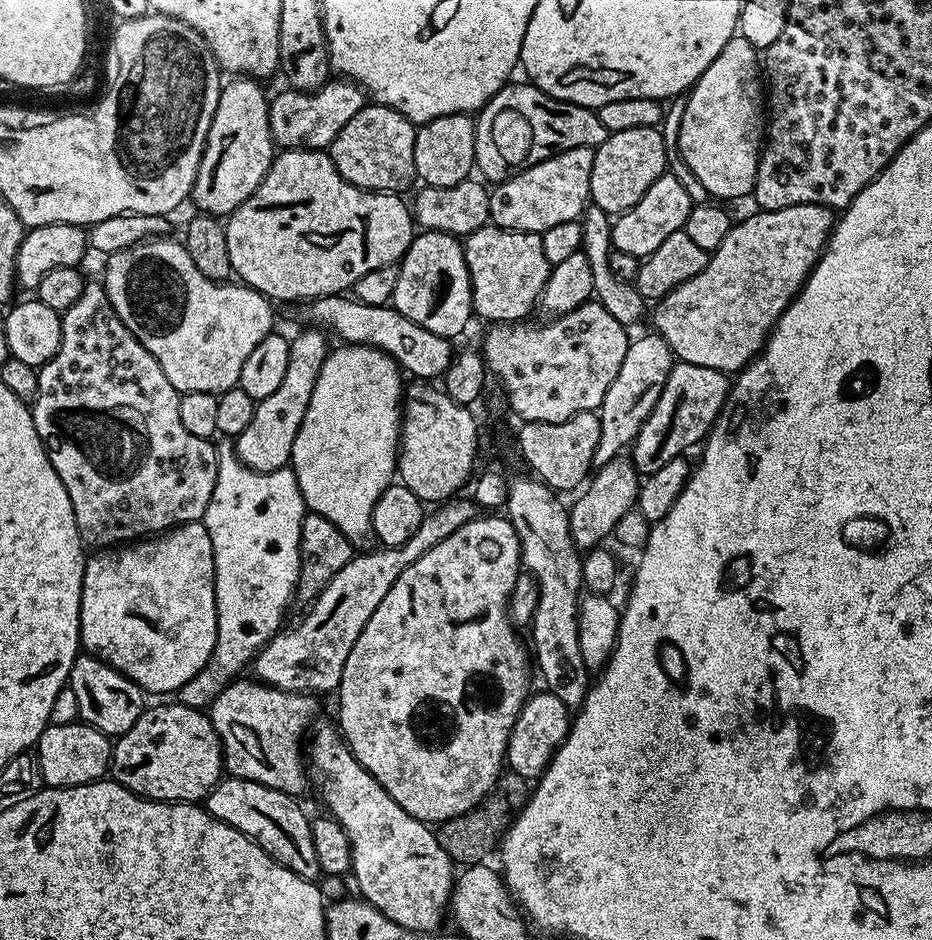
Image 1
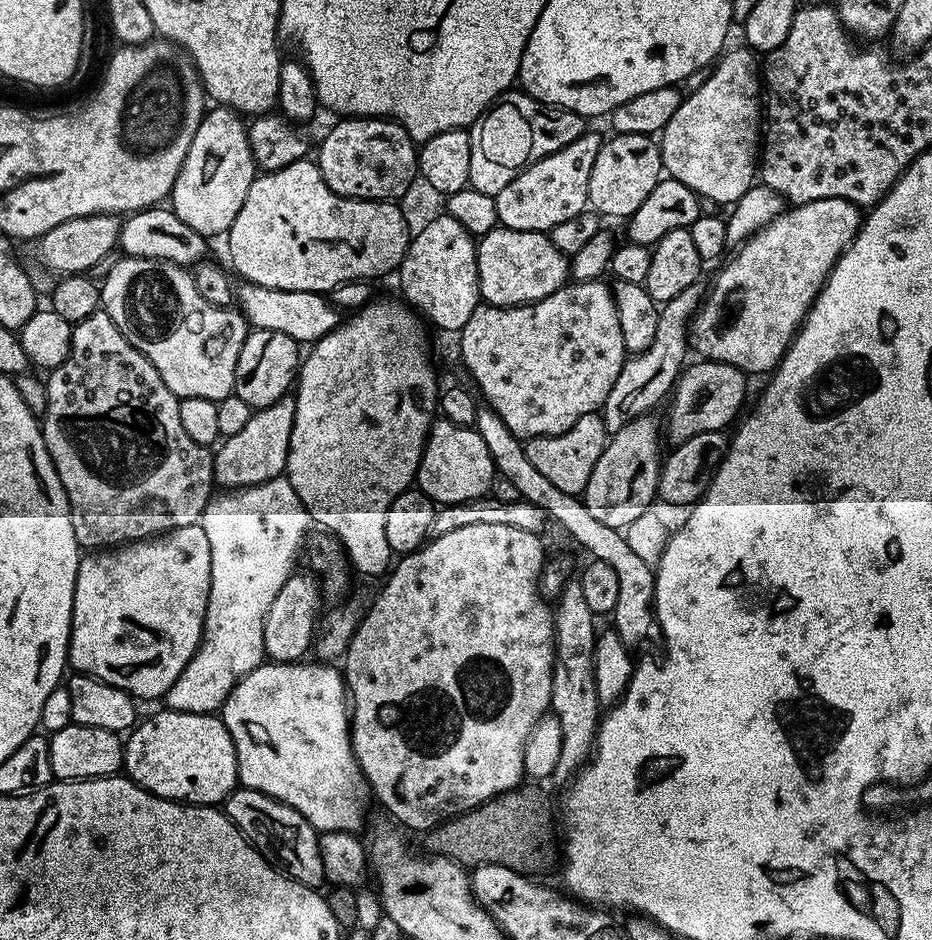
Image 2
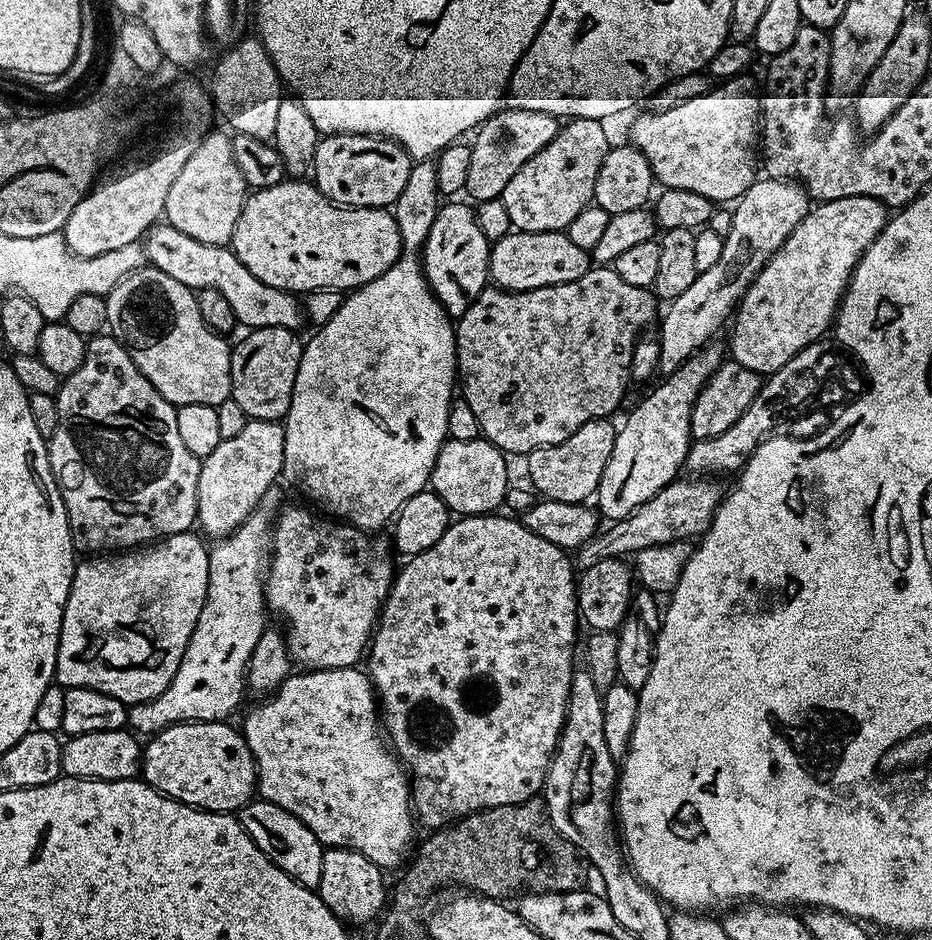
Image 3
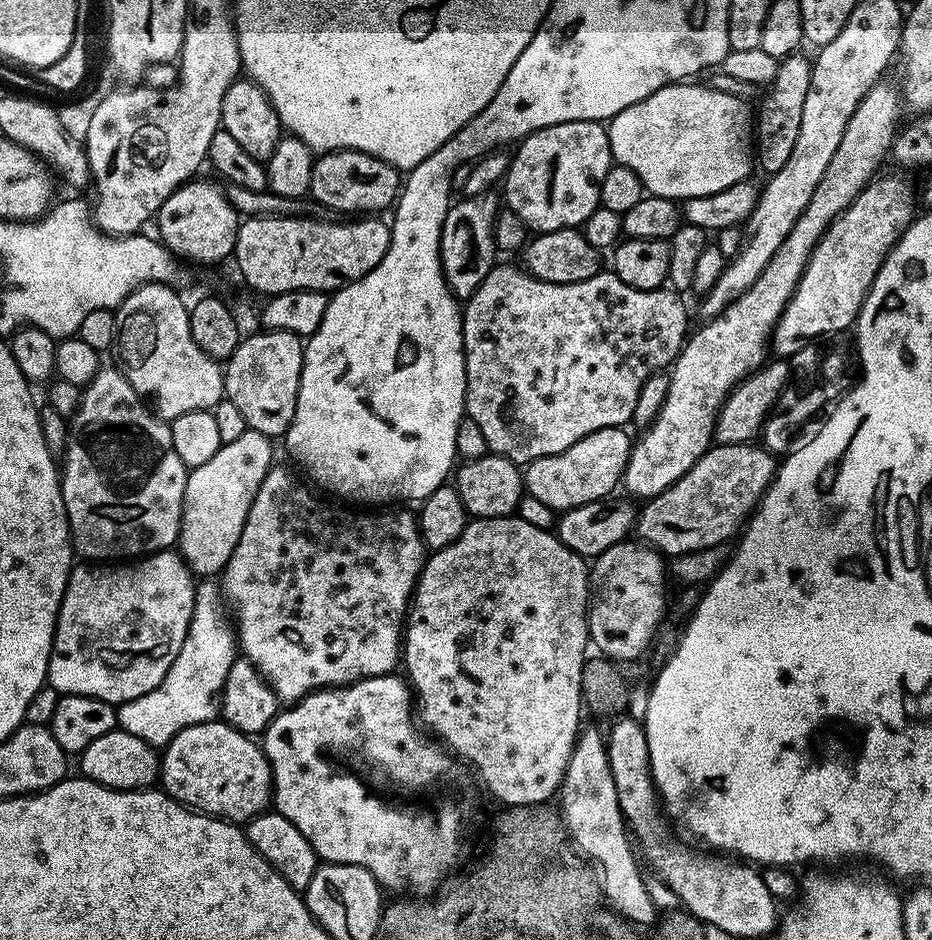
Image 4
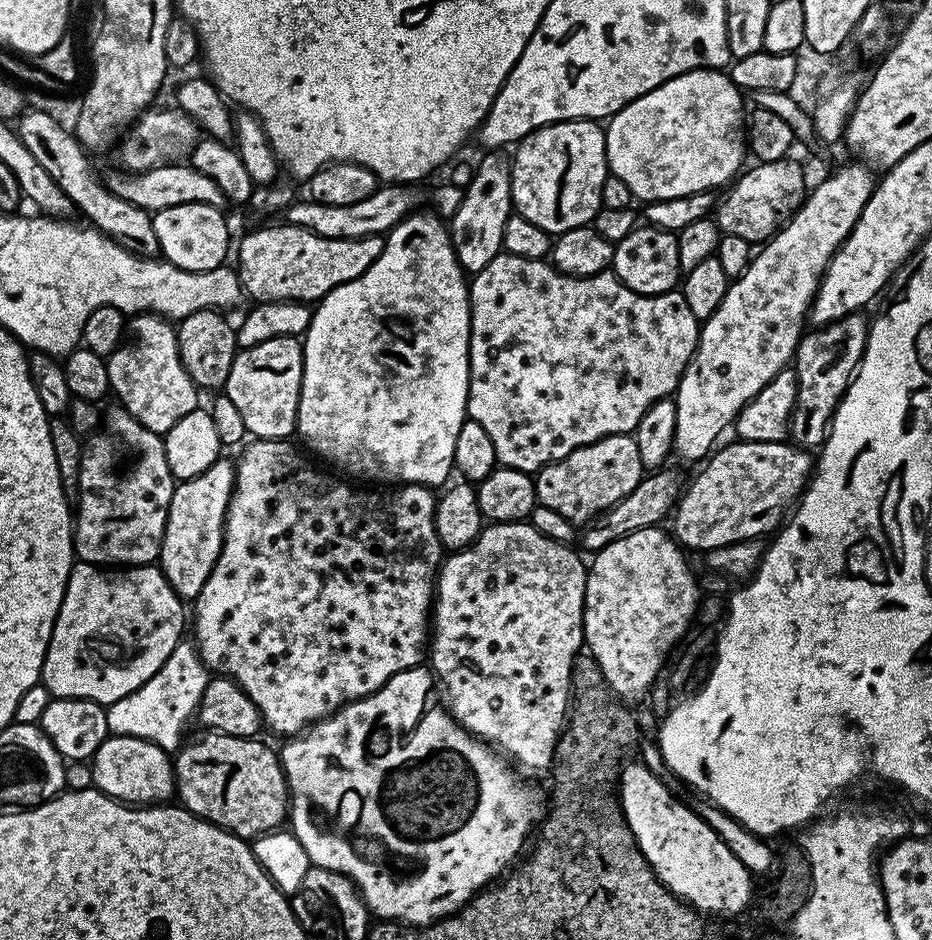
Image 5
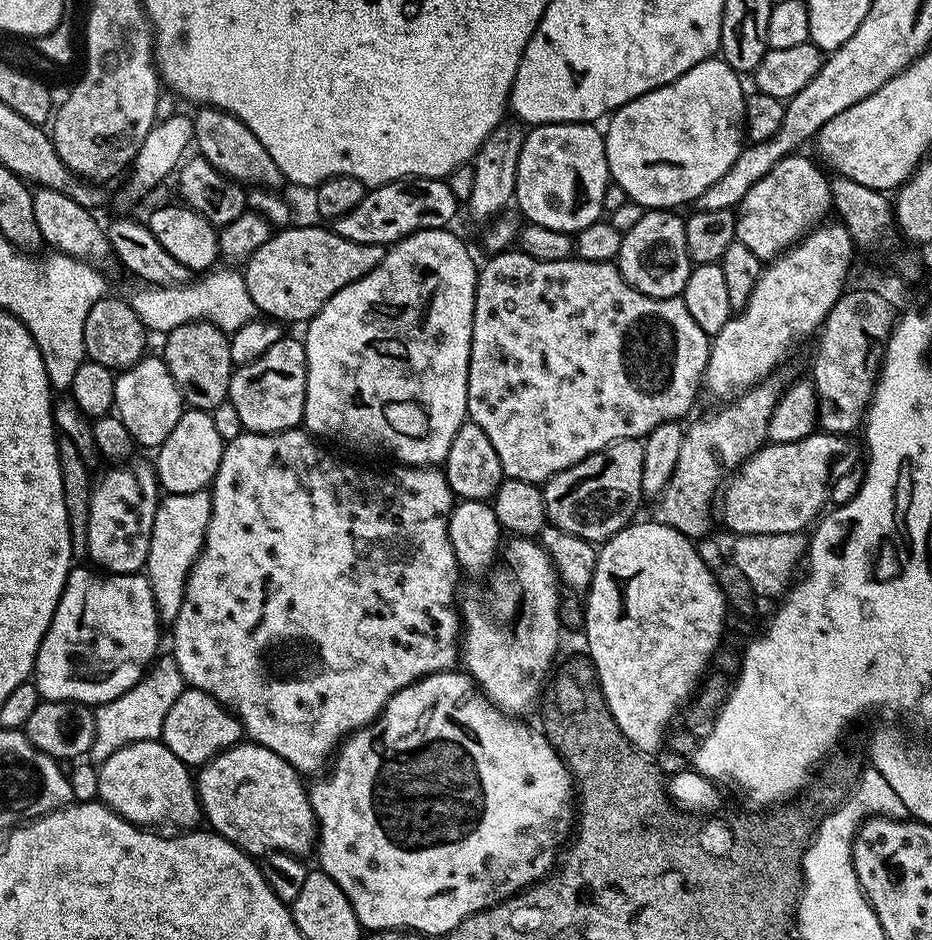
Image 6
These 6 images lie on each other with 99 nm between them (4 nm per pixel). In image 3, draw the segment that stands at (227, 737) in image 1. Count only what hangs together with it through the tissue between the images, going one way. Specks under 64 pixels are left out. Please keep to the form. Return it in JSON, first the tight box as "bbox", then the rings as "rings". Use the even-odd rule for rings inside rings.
{"bbox":[242,667,417,870],"rings":[[[359,667],[300,670],[298,674],[296,672],[287,676],[270,698],[263,702],[265,704],[260,704],[257,708],[249,710],[248,717],[244,720],[244,728],[242,727],[243,738],[250,746],[252,757],[256,760],[256,783],[259,795],[263,799],[282,806],[282,810],[290,810],[290,814],[294,814],[320,839],[321,845],[330,848],[349,848],[358,854],[366,854],[366,858],[370,858],[370,862],[374,862],[381,870],[396,868],[400,863],[403,865],[405,863],[404,855],[408,851],[408,855],[413,851],[412,835],[415,834],[417,828],[410,799],[410,777],[382,735],[382,720],[378,715],[378,697],[376,689],[372,686],[372,677],[368,675],[367,671],[361,670]]]}

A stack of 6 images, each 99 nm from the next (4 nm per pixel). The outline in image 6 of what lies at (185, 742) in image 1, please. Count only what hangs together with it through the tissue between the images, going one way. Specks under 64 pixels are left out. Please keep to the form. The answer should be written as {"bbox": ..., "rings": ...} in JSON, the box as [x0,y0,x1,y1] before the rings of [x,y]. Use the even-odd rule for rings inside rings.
{"bbox":[194,742,318,858],"rings":[[[241,742],[233,745],[232,748],[226,749],[224,752],[218,753],[204,767],[201,767],[194,776],[196,794],[200,798],[202,816],[205,821],[208,819],[207,827],[211,831],[217,832],[220,836],[225,836],[230,844],[235,844],[237,848],[241,848],[243,852],[247,852],[253,858],[263,858],[270,852],[291,852],[294,856],[303,857],[305,855],[304,852],[311,853],[313,851],[318,835],[318,825],[316,823],[316,815],[312,809],[312,803],[308,797],[309,789],[306,784],[304,788],[304,784],[300,780],[303,780],[301,773],[297,772],[291,764],[285,762],[278,754],[274,754],[274,750],[251,742]]]}

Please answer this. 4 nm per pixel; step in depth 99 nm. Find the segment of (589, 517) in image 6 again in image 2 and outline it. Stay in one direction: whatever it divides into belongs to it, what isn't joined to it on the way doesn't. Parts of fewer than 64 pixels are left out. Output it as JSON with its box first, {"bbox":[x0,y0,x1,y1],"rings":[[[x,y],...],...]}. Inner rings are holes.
{"bbox":[524,412,610,497],"rings":[[[600,412],[582,414],[570,430],[557,436],[536,436],[524,444],[527,459],[541,476],[551,485],[558,487],[568,495],[579,497],[586,490],[586,482],[590,482],[590,474],[594,474],[594,466],[598,466],[598,458],[602,458],[602,450],[608,444],[610,433],[604,424]]]}

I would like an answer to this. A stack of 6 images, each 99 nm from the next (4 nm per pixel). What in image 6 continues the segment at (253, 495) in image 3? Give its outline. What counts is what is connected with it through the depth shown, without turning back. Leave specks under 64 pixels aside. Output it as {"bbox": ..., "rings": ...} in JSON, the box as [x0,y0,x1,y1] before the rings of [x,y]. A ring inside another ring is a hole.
{"bbox":[146,490,212,622],"rings":[[[208,490],[194,494],[168,494],[156,505],[146,575],[154,594],[154,612],[159,619],[161,616],[167,622],[175,621],[178,610],[182,610],[186,582],[194,562],[204,549],[211,513],[212,493]]]}

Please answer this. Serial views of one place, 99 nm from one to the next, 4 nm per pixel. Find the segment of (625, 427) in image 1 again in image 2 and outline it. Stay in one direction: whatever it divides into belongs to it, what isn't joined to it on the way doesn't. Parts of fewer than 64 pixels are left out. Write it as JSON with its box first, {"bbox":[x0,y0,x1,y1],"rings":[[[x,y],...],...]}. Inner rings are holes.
{"bbox":[602,283,702,433],"rings":[[[697,283],[682,290],[678,298],[674,298],[661,307],[658,334],[654,334],[654,342],[645,352],[635,353],[631,358],[625,359],[622,370],[618,374],[618,382],[614,382],[606,398],[602,415],[609,433],[618,431],[622,426],[634,422],[640,416],[649,415],[653,411],[652,407],[664,395],[665,399],[675,389],[680,373],[684,371],[686,361],[689,359],[687,356],[688,352],[690,353],[690,321],[696,315],[696,309],[701,303],[702,288]]]}

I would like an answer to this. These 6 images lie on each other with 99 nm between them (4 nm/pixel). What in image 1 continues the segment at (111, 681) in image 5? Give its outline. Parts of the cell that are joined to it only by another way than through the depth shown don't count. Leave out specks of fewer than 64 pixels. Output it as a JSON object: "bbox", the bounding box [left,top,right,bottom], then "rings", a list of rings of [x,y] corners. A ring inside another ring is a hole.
{"bbox":[80,522,218,693],"rings":[[[203,522],[178,524],[167,532],[153,535],[151,538],[141,538],[123,546],[108,546],[87,557],[84,561],[84,577],[82,578],[82,602],[80,603],[80,643],[85,653],[105,660],[114,670],[118,670],[126,678],[133,680],[145,693],[172,692],[179,693],[180,687],[190,678],[194,678],[207,666],[212,651],[216,645],[218,618],[216,617],[216,571],[214,570],[214,550],[210,542],[210,534]]]}

